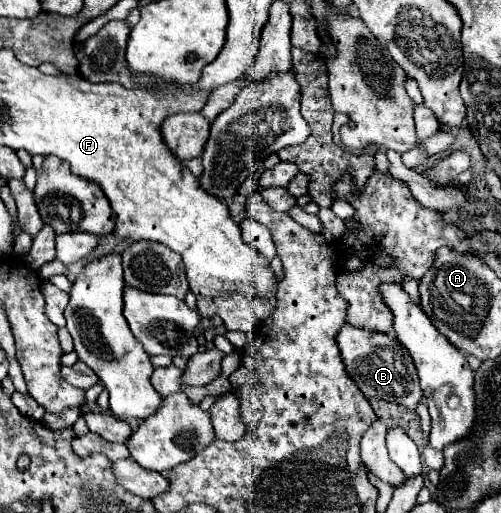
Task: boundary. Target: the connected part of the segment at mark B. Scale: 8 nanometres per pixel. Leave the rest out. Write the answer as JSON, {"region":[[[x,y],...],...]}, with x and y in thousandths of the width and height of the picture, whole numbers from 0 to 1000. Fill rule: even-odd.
{"region":[[[691,630],[675,653],[675,673],[679,673],[679,688],[683,688],[695,731],[711,743],[715,758],[735,778],[754,774],[754,778],[786,782],[822,801],[842,782],[846,766],[838,758],[830,712],[826,712],[814,680],[806,680],[806,673],[786,653],[747,649],[739,641],[715,641],[715,637],[703,637]]]}

